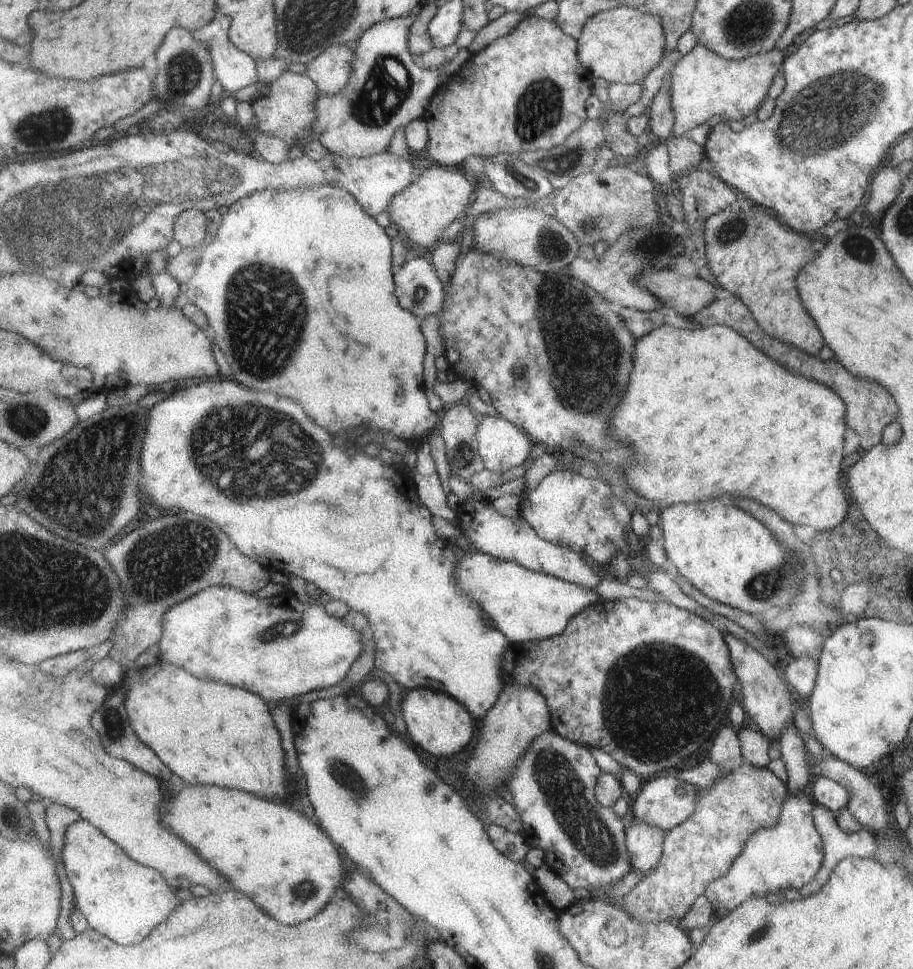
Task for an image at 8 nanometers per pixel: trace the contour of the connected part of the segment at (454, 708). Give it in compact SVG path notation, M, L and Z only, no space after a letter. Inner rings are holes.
M431 688L409 689L401 703L403 720L409 728L409 735L417 746L425 748L429 754L451 758L459 754L475 736L473 729L478 720L462 703L449 694L431 690Z

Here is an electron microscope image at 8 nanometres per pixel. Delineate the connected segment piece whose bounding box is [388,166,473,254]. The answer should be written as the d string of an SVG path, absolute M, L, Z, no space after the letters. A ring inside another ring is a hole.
M435 166L424 170L411 186L395 196L388 215L392 225L405 231L414 244L423 247L429 254L439 243L443 230L449 228L459 216L465 216L471 196L473 186L459 167Z

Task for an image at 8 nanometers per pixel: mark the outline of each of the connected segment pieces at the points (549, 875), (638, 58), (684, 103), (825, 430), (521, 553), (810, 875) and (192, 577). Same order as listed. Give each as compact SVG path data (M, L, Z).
M543 864L539 868L531 870L531 874L541 886L554 910L563 912L574 905L576 900L569 884L549 866Z
M630 4L595 14L583 26L578 41L579 59L583 67L609 83L636 84L659 66L666 54L666 32L662 19L650 13L640 12Z
M696 43L694 49L682 56L682 59L675 64L672 73L668 75L673 86L671 88L671 108L675 114L673 137L689 139L689 134L695 130L695 127L701 126L712 116L723 115L723 123L729 123L740 122L742 118L750 115L765 100L773 78L780 73L784 58L785 55L774 48L768 52L747 56L742 60L726 60L714 51L707 50L705 46Z
M724 325L711 327L699 327L695 330L679 329L675 326L661 326L658 330L637 339L639 346L635 346L635 374L633 374L633 386L627 386L627 398L623 398L623 406L619 406L619 416L615 412L615 418L611 418L611 434L615 434L615 440L619 440L625 446L631 446L635 462L631 468L625 467L625 478L631 488L635 488L637 494L645 496L655 505L665 509L675 504L694 504L710 500L719 494L727 496L741 496L751 498L759 502L761 506L767 506L769 510L775 510L780 518L788 524L797 526L809 525L817 531L826 531L841 524L847 513L847 497L843 494L843 486L839 474L841 474L841 454L843 434L845 432L845 408L839 396L825 384L803 378L799 374L787 372L783 366L773 362L769 356L763 356L763 352L755 347L745 335L731 330Z
M474 495L467 501L460 502L456 508L456 514L461 522L462 532L476 551L482 551L493 558L514 561L527 569L543 572L561 578L565 582L587 586L587 588L598 588L602 582L578 551L569 546L554 544L543 539L534 527L520 515L513 518L502 516L495 510L492 501Z
M785 792L777 823L751 834L745 849L727 874L707 886L704 896L709 900L716 920L726 917L749 898L763 899L765 894L780 895L784 888L801 888L813 880L822 860L821 840L812 824L813 805L808 793Z
M173 514L151 520L139 530L133 530L107 550L107 560L115 566L127 598L127 618L119 622L110 639L113 646L108 657L127 673L135 669L135 660L163 638L163 618L175 604L196 596L197 592L213 586L237 586L247 593L265 588L271 580L257 559L239 551L231 538L211 520L195 514Z

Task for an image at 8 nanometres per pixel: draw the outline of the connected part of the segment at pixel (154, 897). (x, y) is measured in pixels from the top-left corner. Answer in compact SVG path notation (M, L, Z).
M87 820L75 822L67 828L65 847L62 850L62 860L66 868L67 878L73 888L73 907L80 911L93 928L107 934L111 940L119 944L139 944L143 942L163 920L167 920L177 908L179 900L175 892L169 888L167 880L157 872L142 863L135 862L126 851L121 850L113 839L106 836L97 826Z

